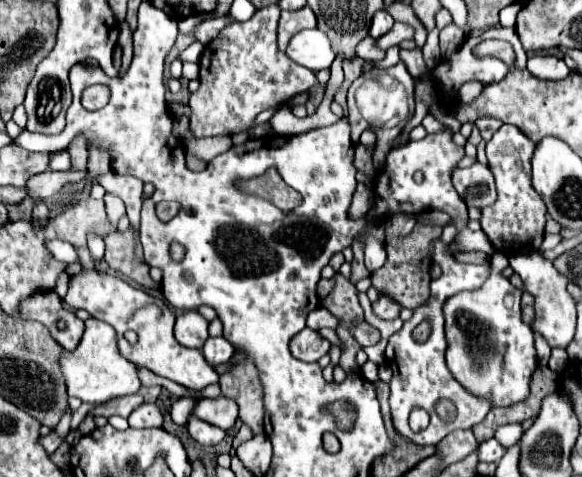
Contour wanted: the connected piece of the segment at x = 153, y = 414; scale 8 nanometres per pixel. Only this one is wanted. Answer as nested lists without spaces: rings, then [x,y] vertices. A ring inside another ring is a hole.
[[[141,404],[129,416],[131,428],[159,428],[163,424],[163,414],[157,404]]]

